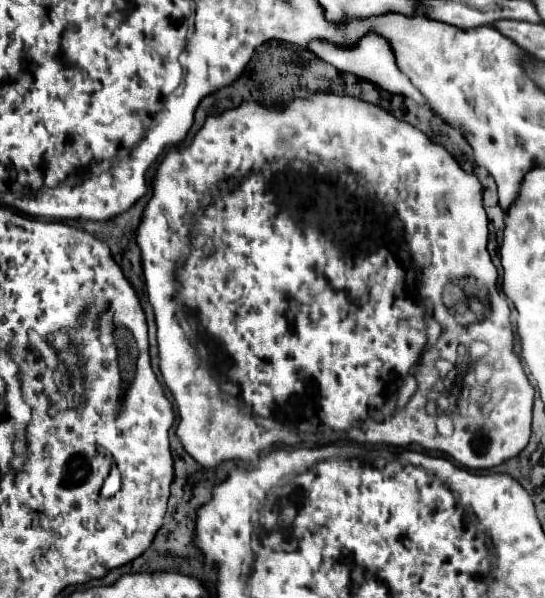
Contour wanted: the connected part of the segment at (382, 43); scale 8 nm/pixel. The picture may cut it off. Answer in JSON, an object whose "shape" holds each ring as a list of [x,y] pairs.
{"shape":[[[370,31],[370,33],[366,33],[366,35],[364,35],[356,45],[352,45],[352,47],[342,47],[342,45],[330,43],[330,41],[326,41],[326,39],[314,39],[314,41],[308,43],[308,49],[310,49],[312,53],[316,53],[320,59],[324,59],[326,63],[334,65],[336,69],[340,69],[340,71],[350,71],[350,73],[354,73],[354,75],[358,75],[358,77],[364,77],[364,79],[376,83],[376,85],[378,85],[380,89],[384,89],[384,91],[410,97],[410,99],[414,99],[420,107],[432,111],[430,105],[428,105],[428,101],[422,97],[422,93],[420,93],[420,91],[408,81],[408,77],[398,69],[396,57],[394,57],[394,51],[392,51],[392,45],[390,45],[382,35]]]}

